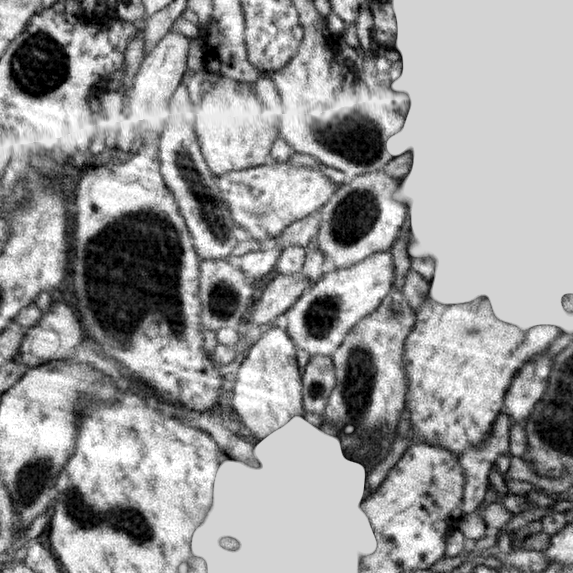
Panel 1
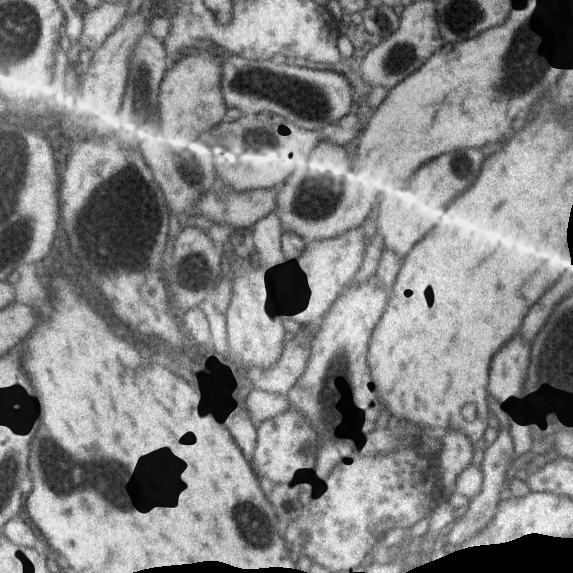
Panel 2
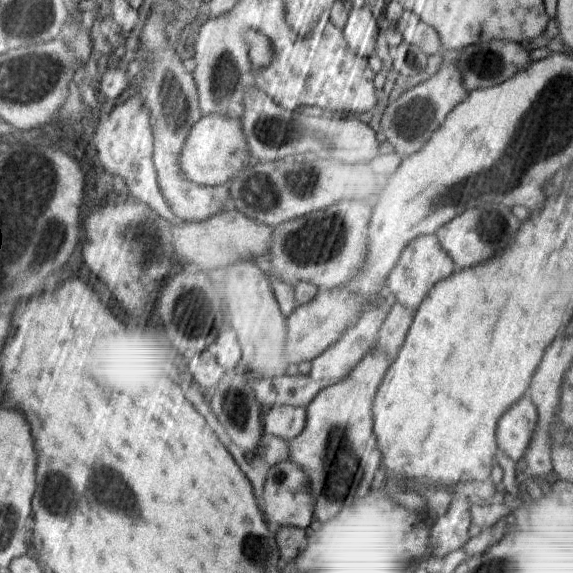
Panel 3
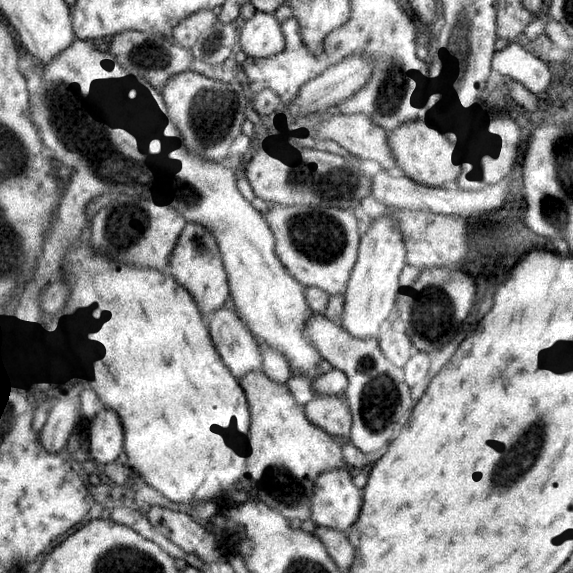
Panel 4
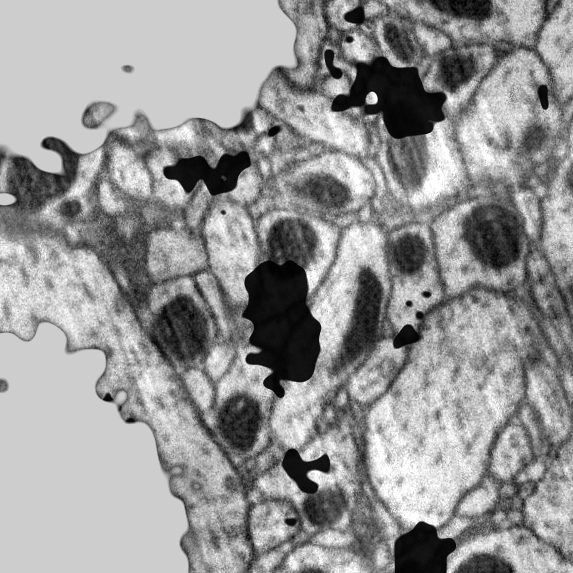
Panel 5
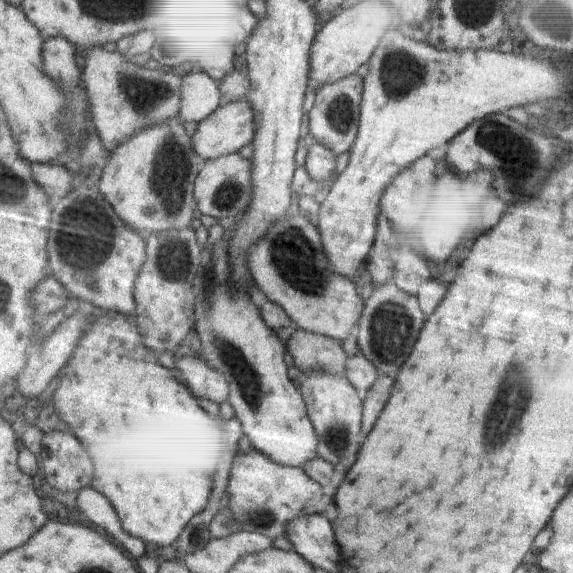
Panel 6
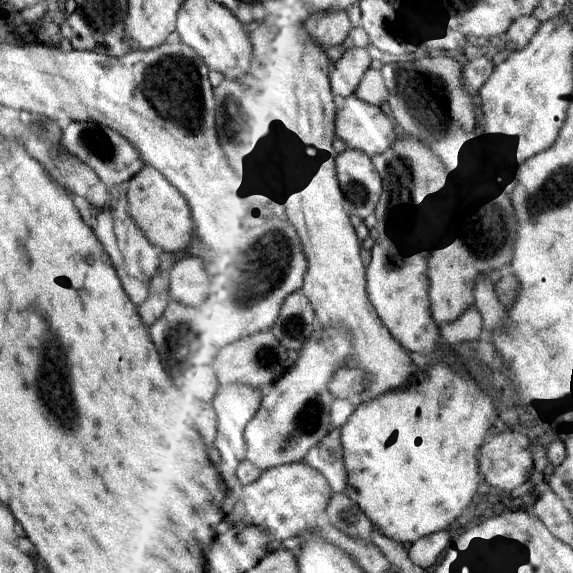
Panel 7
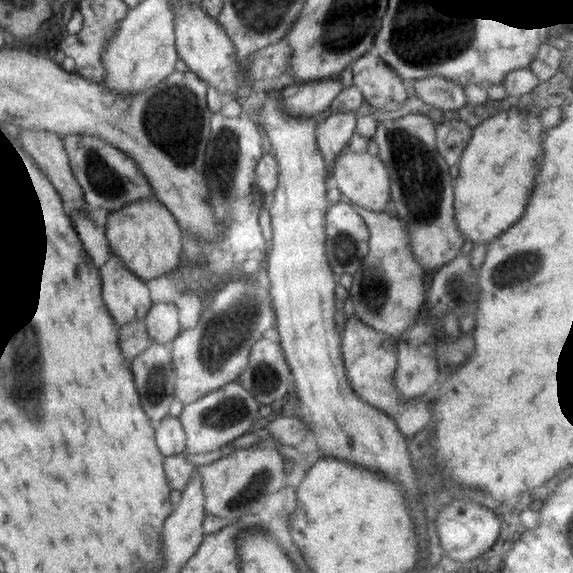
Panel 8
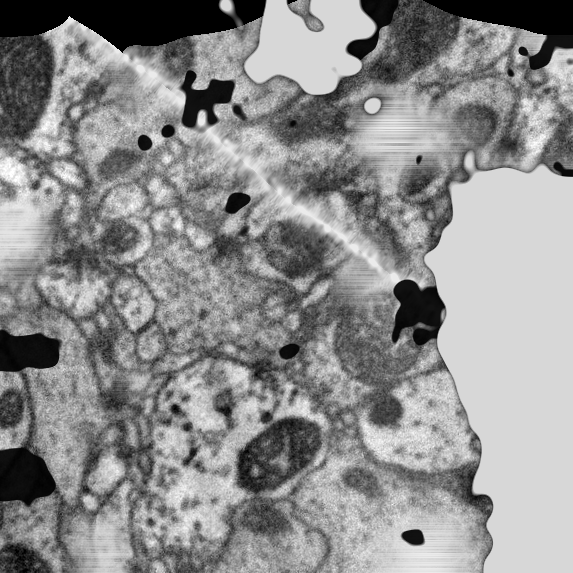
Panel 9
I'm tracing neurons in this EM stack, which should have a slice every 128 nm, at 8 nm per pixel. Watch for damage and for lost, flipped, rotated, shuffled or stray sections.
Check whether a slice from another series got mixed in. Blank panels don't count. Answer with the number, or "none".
9

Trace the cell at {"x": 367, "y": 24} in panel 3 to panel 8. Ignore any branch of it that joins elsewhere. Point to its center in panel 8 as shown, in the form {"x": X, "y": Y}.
{"x": 333, "y": 136}

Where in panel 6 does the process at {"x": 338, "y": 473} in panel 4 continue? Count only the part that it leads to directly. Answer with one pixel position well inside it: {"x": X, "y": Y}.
{"x": 313, "y": 537}

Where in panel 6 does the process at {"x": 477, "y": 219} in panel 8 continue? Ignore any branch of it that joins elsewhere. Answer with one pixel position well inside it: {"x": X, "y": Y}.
{"x": 10, "y": 44}

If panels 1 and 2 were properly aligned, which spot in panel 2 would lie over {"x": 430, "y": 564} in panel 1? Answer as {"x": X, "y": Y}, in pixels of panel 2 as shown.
{"x": 415, "y": 525}

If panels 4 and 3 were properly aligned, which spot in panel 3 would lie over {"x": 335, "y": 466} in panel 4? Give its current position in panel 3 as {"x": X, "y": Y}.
{"x": 282, "y": 474}

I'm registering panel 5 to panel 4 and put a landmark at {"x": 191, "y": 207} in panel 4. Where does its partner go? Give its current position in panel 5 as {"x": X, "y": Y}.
{"x": 427, "y": 215}

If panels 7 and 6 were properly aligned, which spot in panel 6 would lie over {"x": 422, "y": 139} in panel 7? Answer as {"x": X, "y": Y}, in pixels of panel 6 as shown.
{"x": 152, "y": 146}

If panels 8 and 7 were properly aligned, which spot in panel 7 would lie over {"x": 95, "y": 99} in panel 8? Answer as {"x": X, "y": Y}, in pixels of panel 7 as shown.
{"x": 100, "y": 77}

